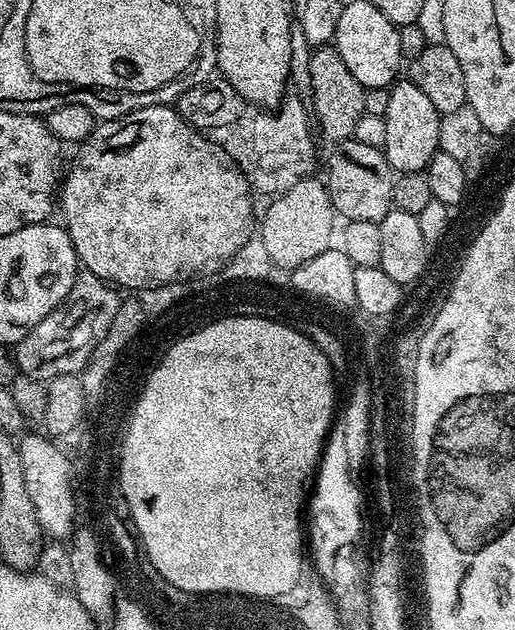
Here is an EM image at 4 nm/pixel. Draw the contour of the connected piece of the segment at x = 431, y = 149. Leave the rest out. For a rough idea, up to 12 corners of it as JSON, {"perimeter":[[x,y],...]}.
{"perimeter":[[407,78],[391,85],[383,153],[393,173],[424,172],[440,112]]}

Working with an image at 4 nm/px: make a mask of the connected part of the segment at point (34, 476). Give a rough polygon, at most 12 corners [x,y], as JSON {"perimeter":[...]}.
{"perimeter":[[45,437],[18,440],[38,526],[67,541],[77,523],[73,463]]}

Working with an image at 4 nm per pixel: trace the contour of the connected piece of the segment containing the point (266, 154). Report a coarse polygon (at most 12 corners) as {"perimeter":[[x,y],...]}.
{"perimeter":[[305,101],[251,121],[250,184],[275,198],[316,160]]}

